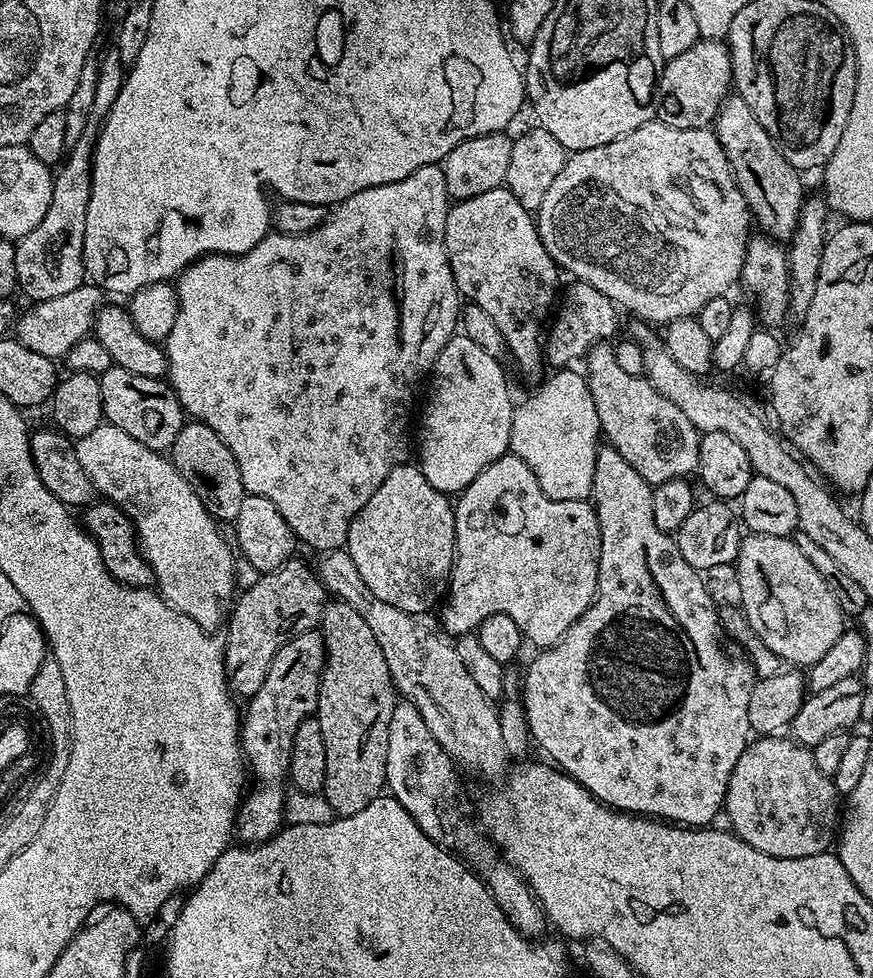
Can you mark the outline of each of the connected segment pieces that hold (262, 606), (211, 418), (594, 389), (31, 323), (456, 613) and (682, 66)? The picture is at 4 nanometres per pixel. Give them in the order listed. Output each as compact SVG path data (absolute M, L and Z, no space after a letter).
M299 558L287 560L275 572L265 572L255 578L257 580L241 596L239 593L235 597L226 616L228 633L222 636L228 687L243 698L251 697L258 686L262 686L274 654L278 654L289 638L319 625L326 603L325 586L316 577L313 565L303 564Z
M427 164L418 170L414 170L414 174L402 178L398 182L370 186L366 190L358 190L358 194L350 194L350 198L346 198L340 204L335 205L333 212L336 213L333 216L331 213L317 228L310 230L305 236L291 236L275 230L269 231L260 239L258 246L254 246L254 250L250 250L241 256L202 256L195 260L189 268L185 268L174 281L176 297L178 298L178 318L174 318L174 330L170 330L168 339L163 341L162 344L164 355L168 357L167 383L174 390L174 394L178 398L178 402L184 407L185 413L193 421L210 426L210 430L214 430L214 434L218 434L218 438L222 438L222 442L226 442L226 446L230 446L230 454L234 454L234 462L238 462L238 470L242 474L242 486L245 493L250 496L270 498L270 502L274 502L274 506L278 506L278 514L282 514L282 518L286 518L286 526L290 526L290 530L296 535L297 541L301 545L309 544L310 547L316 548L317 553L335 552L347 545L350 522L356 517L358 510L362 510L362 506L366 506L370 494L374 494L374 490L378 490L378 486L382 486L382 482L386 482L386 474L390 474L390 470L394 470L398 465L409 459L408 419L412 416L412 399L416 396L416 387L419 386L420 379L423 376L425 379L431 373L432 365L435 364L438 354L457 331L462 311L462 297L460 291L456 289L454 274L450 270L450 258L446 254L446 218L448 217L449 207L450 197L446 190L443 167L440 164Z
M603 342L593 345L587 352L587 362L586 379L590 386L590 394L594 398L594 410L598 410L600 430L603 439L610 447L618 450L618 454L622 454L622 458L626 458L626 462L630 462L630 466L634 466L634 470L638 470L638 474L642 474L642 478L646 478L646 482L653 486L667 480L691 477L698 466L701 433L696 431L690 418L686 418L686 414L682 414L682 410L678 410L678 406L670 402L670 398L658 394L656 387L643 375L626 374L626 371L618 366L615 347L611 343Z
M91 282L81 284L78 290L70 290L70 294L62 294L58 298L37 300L19 313L14 325L15 339L22 342L34 354L42 354L52 361L59 361L84 336L93 331L96 313L105 303L106 296L101 289Z
M511 454L498 458L498 462L486 466L486 470L482 470L482 474L478 474L478 478L474 478L474 482L470 482L470 486L466 486L464 491L459 493L454 507L456 510L456 561L452 563L452 578L448 581L446 593L448 605L444 608L443 631L452 638L467 636L475 633L480 623L490 618L490 614L510 614L510 618L514 618L514 623L518 625L518 630L522 630L525 641L529 645L537 644L535 647L543 650L557 644L566 634L566 630L570 630L570 626L578 622L580 615L596 599L596 583L600 569L600 527L595 507L588 500L552 500L542 490L542 486L538 486L538 478L534 478L530 466L526 466L522 458Z
M702 38L694 46L690 46L686 54L678 54L678 58L667 61L661 67L654 93L655 119L679 128L707 128L715 121L732 87L732 56L728 53L727 43Z

